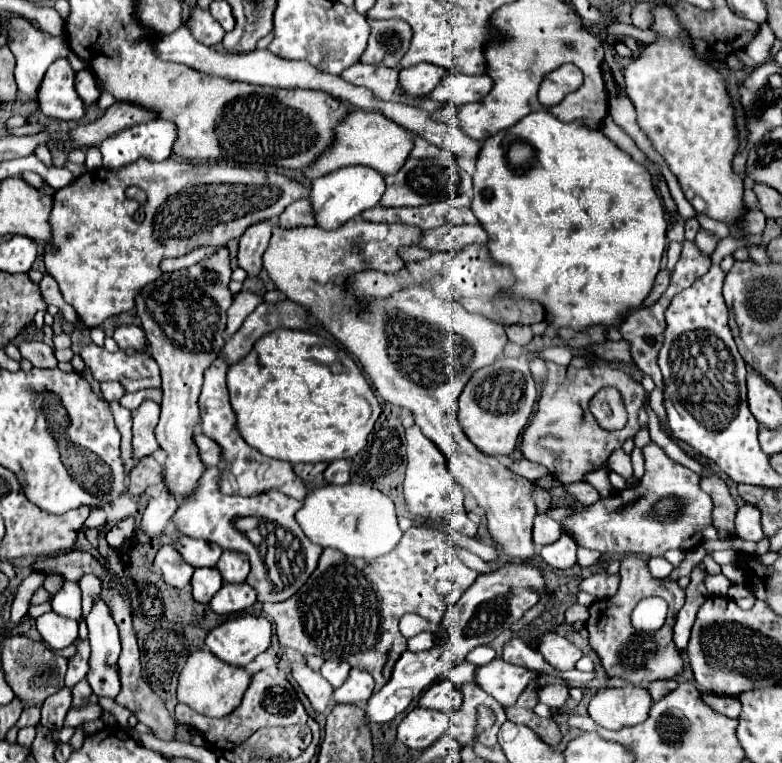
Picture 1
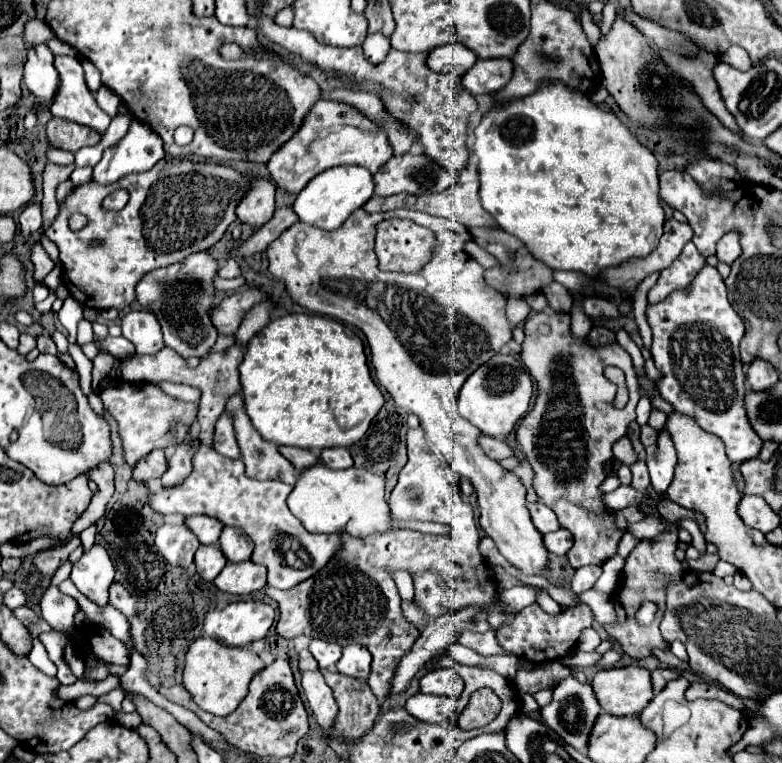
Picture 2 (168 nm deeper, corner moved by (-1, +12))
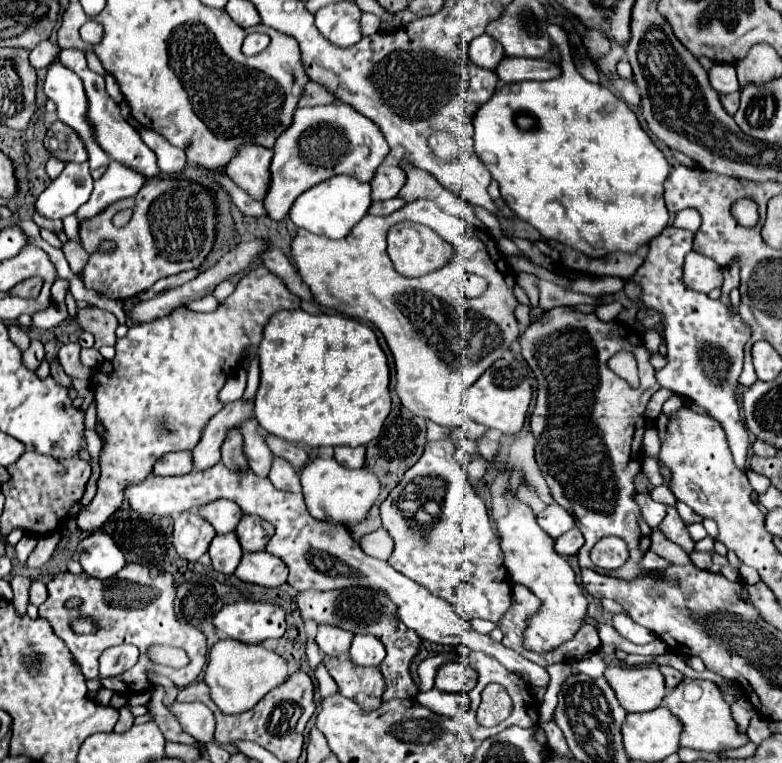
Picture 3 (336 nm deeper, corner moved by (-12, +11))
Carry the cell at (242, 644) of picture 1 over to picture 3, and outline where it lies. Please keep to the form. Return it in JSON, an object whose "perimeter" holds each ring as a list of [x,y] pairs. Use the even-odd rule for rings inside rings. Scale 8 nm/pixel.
{"perimeter":[[[250,601],[224,605],[214,617],[214,627],[216,627],[216,631],[224,633],[230,639],[236,639],[242,643],[262,643],[264,639],[284,635],[284,631],[286,631],[284,609],[278,605],[270,605],[270,603],[250,603]]]}

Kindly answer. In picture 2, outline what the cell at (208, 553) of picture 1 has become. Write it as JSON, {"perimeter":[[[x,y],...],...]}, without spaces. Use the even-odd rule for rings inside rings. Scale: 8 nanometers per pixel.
{"perimeter":[[[203,514],[185,518],[185,524],[195,532],[201,544],[217,544],[221,530],[223,530],[221,520],[215,520],[213,516],[203,516]]]}

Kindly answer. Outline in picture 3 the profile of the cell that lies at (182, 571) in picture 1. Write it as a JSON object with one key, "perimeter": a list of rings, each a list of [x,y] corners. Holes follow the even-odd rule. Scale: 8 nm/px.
{"perimeter":[[[180,513],[174,519],[174,531],[172,531],[172,543],[178,551],[178,555],[186,561],[198,561],[204,553],[208,553],[208,545],[214,539],[214,529],[206,519],[202,519],[198,513]]]}

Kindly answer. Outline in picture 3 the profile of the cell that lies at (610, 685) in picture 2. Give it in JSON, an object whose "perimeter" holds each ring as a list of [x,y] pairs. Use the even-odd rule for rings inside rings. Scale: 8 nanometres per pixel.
{"perimeter":[[[610,667],[604,673],[606,681],[614,689],[618,703],[628,713],[644,713],[662,705],[666,695],[664,677],[658,667],[620,669]]]}

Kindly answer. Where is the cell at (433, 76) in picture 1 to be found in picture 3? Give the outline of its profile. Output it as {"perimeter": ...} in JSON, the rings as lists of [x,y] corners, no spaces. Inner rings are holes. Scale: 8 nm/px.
{"perimeter":[[[480,35],[468,45],[468,57],[472,59],[474,65],[494,71],[500,59],[504,57],[504,53],[502,53],[502,47],[492,37]]]}

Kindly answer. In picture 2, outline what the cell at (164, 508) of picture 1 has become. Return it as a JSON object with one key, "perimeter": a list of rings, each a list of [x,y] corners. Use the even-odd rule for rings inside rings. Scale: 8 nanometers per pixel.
{"perimeter":[[[187,438],[175,446],[175,452],[169,458],[169,468],[161,478],[163,486],[167,486],[167,488],[177,486],[193,472],[193,456],[197,450],[199,450],[199,446],[193,444],[193,438]]]}

